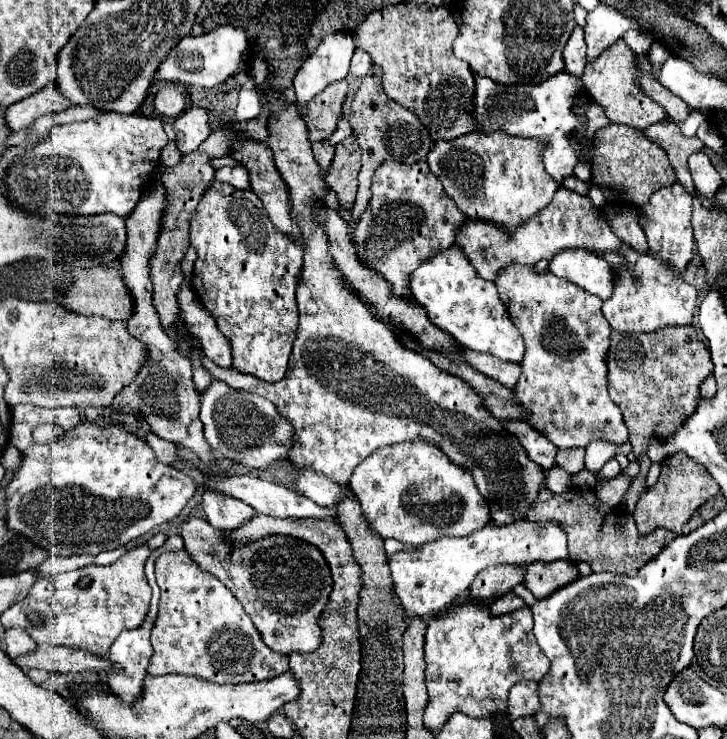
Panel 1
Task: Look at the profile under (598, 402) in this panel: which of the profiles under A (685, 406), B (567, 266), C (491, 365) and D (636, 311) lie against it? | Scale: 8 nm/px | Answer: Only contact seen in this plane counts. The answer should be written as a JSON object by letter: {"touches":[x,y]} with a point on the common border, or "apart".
{"A":{"touches":[608,390]},"B":{"touches":[575,283]},"C":{"touches":[519,377]},"D":{"touches":[605,317]}}

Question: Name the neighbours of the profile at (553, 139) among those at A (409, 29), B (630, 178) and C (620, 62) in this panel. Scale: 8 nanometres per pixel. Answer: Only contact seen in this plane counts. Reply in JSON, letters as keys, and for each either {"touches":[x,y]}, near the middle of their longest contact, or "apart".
{"A":{"touches":[474,103]},"B":{"touches":[593,151]},"C":{"touches":[581,84]}}

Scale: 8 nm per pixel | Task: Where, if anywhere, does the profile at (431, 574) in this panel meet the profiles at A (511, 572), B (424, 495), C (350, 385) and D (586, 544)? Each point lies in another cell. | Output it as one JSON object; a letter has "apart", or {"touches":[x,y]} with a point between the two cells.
{"A":{"touches":[490,566]},"B":{"touches":[454,536]},"C":{"touches":[507,523]},"D":{"touches":[557,522]}}

